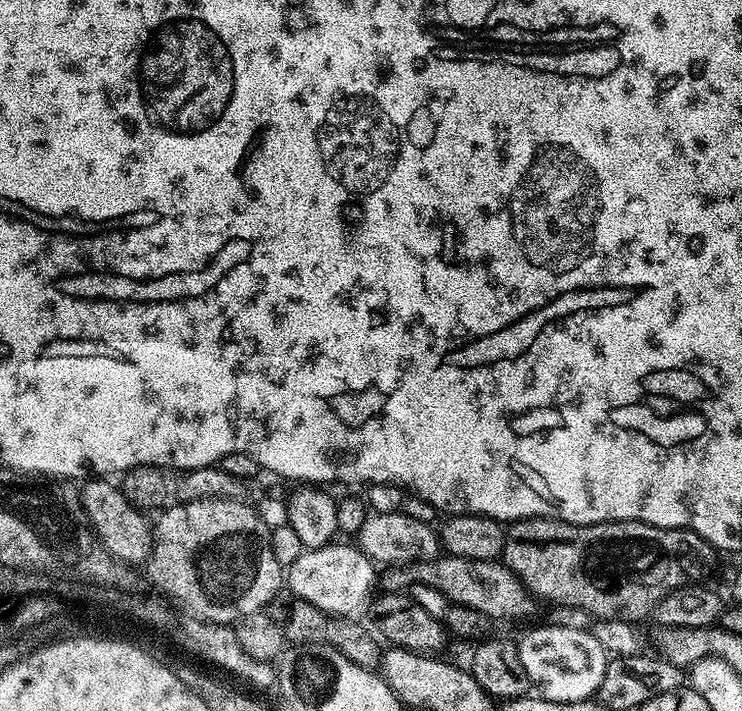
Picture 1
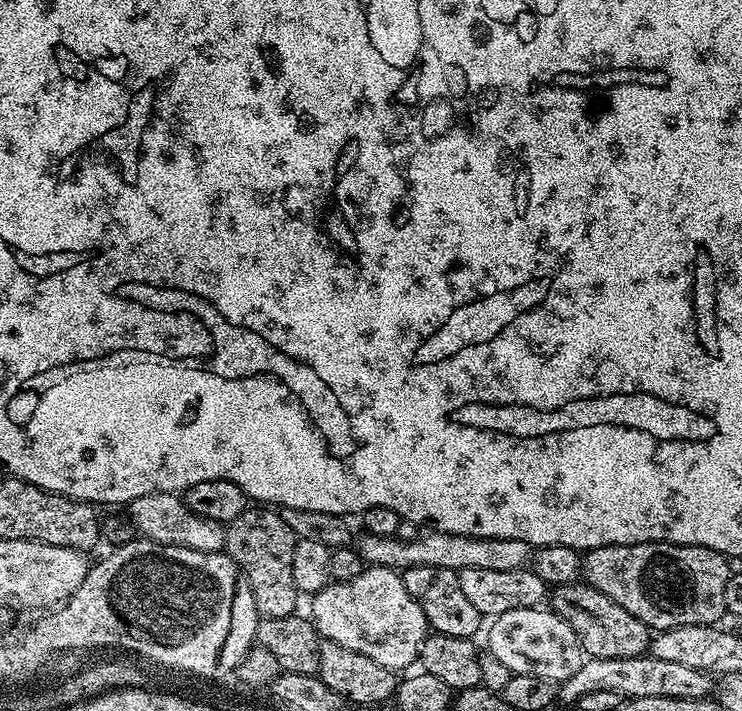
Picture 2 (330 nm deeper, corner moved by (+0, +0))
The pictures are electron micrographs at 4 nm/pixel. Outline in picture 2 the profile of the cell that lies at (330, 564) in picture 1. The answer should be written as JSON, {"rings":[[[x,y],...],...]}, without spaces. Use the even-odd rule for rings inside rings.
{"rings":[[[368,566],[362,574],[358,574],[358,578],[350,578],[350,582],[328,583],[311,600],[310,619],[324,640],[332,640],[338,646],[346,646],[346,650],[354,650],[358,654],[366,654],[366,658],[378,662],[378,666],[393,670],[411,669],[417,663],[424,637],[429,635],[430,629],[422,614],[422,606],[418,606],[418,602],[406,594],[404,578],[399,571]]]}

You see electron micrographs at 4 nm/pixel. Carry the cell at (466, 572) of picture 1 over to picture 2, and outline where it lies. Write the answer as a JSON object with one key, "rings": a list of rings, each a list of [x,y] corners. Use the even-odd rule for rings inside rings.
{"rings":[[[577,582],[567,584],[561,588],[552,588],[550,592],[550,604],[559,619],[566,621],[579,638],[585,653],[591,659],[598,658],[634,658],[645,655],[650,648],[650,629],[634,614],[622,610],[618,602],[606,598],[598,590],[590,585]]]}

